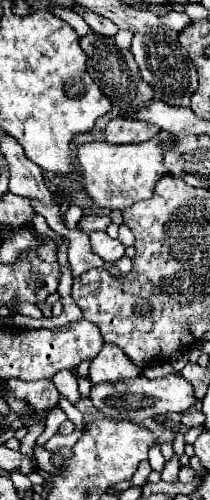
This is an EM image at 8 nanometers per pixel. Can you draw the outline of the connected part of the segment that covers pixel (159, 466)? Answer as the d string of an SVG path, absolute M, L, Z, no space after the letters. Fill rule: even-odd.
M155 444L150 448L148 452L148 459L153 470L160 472L163 469L165 459L161 453L160 445Z

